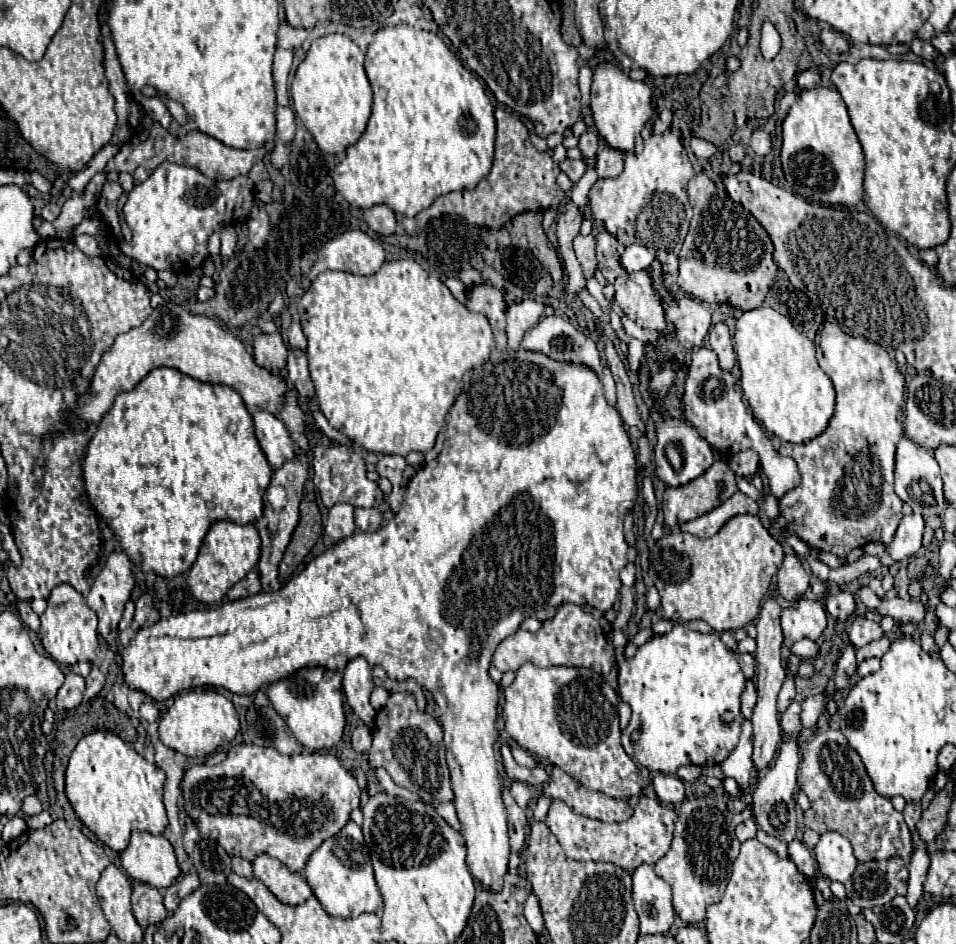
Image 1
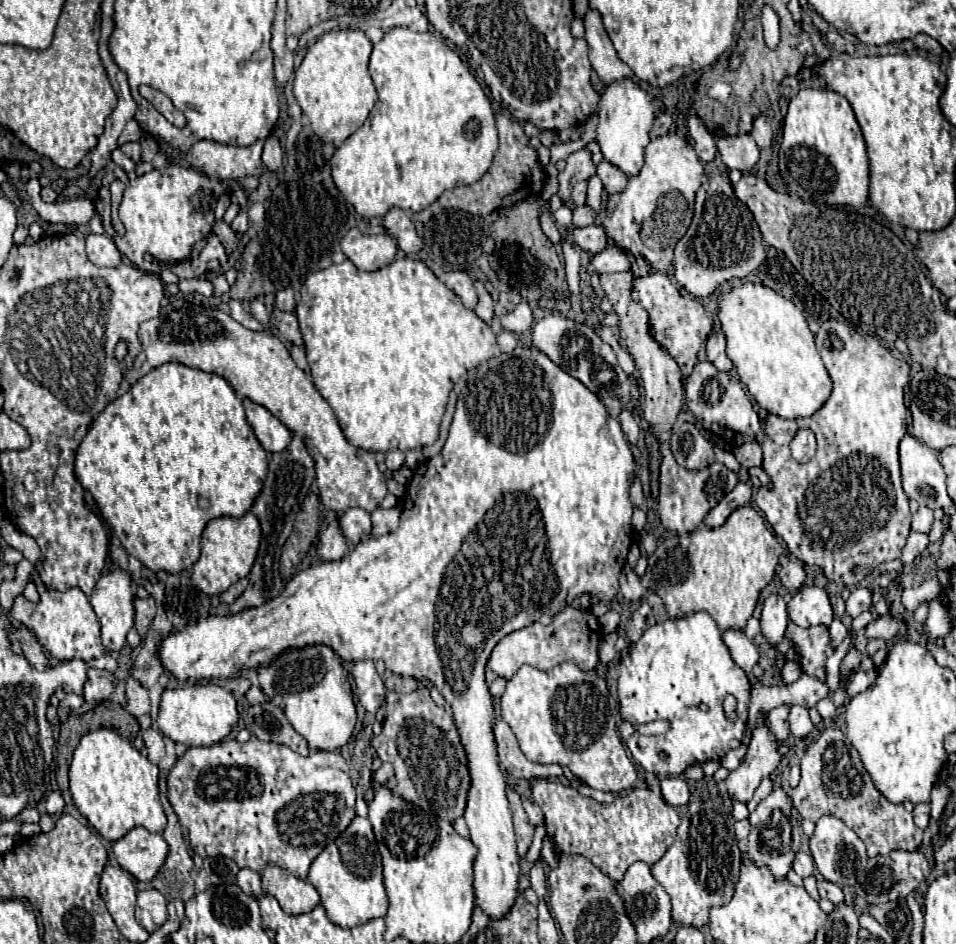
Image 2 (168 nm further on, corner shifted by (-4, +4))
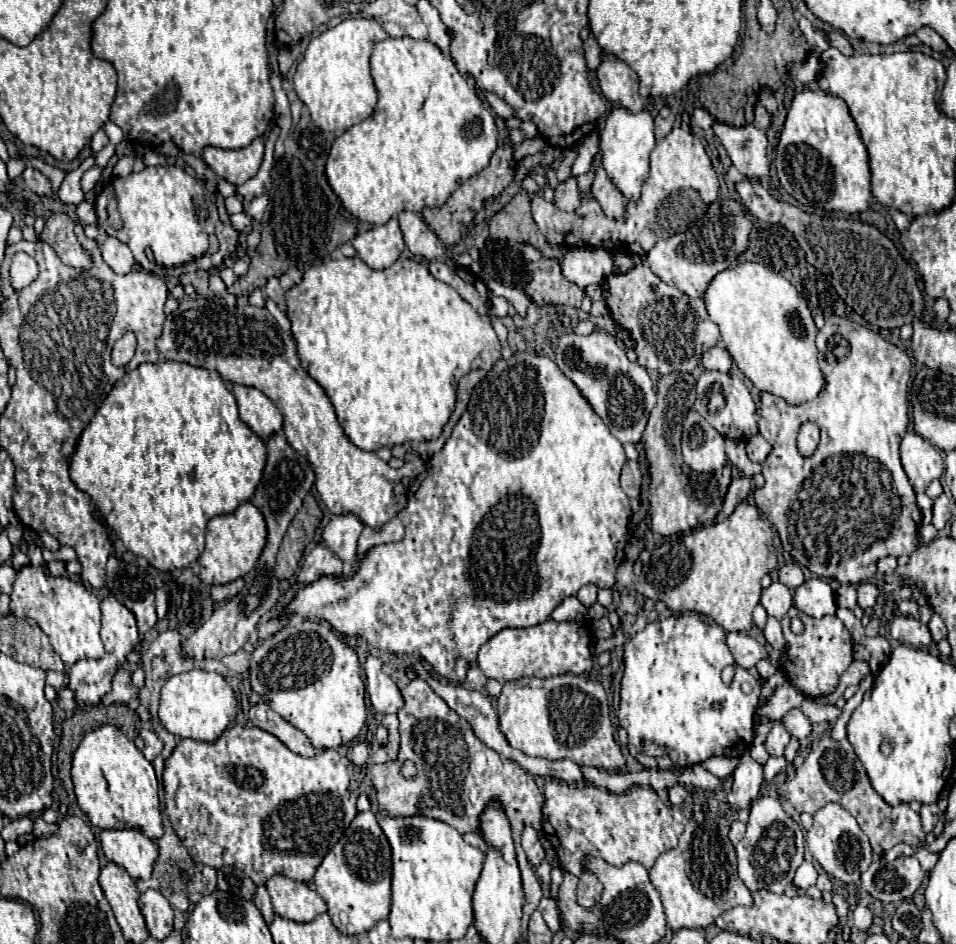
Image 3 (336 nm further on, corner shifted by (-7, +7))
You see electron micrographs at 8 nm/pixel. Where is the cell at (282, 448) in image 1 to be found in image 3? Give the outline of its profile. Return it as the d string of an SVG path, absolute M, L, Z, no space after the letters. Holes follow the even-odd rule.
M232 384L230 392L238 402L240 420L248 424L260 438L266 440L270 434L282 430L282 416L264 392L242 384Z

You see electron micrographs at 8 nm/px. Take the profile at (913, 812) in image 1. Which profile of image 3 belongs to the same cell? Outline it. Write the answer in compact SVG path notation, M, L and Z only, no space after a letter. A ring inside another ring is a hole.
M922 804L920 816L922 816L922 828L924 828L924 832L926 832L926 834L932 832L932 830L936 828L936 816L934 816L934 812L930 810L928 804Z

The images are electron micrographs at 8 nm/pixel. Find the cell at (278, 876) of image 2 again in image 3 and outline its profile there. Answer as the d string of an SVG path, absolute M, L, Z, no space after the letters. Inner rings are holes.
M272 876L266 882L274 912L286 920L310 922L326 912L326 902L308 884L290 880L286 876Z

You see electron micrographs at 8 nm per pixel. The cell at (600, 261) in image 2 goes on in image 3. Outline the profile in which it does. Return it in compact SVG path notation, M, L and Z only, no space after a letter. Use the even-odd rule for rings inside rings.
M572 248L566 252L562 260L564 278L580 288L586 288L590 284L602 284L612 274L612 268L614 268L614 262L604 248Z

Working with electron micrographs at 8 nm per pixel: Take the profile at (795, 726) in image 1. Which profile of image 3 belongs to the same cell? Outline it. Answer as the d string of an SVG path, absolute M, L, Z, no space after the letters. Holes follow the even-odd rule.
M794 708L794 710L786 712L786 714L784 714L784 718L782 718L782 724L784 724L786 732L788 732L790 736L798 738L798 740L806 738L806 736L810 734L810 730L812 730L810 720L802 714L802 710L800 710L800 708Z

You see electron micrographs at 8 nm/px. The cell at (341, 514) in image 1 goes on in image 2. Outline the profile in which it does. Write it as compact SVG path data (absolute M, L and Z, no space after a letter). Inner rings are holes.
M335 519L323 531L323 535L317 543L317 555L321 561L335 561L335 559L345 557L347 553L349 553L349 543L343 535L339 519Z

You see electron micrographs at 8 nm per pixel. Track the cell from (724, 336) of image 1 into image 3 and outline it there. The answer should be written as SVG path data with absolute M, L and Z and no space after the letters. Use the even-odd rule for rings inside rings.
M720 342L720 344L716 344L714 348L710 348L710 350L706 350L706 352L702 354L702 362L700 362L700 366L702 366L704 370L728 372L730 366L732 366L732 358L730 358L728 350L724 348L724 344Z

